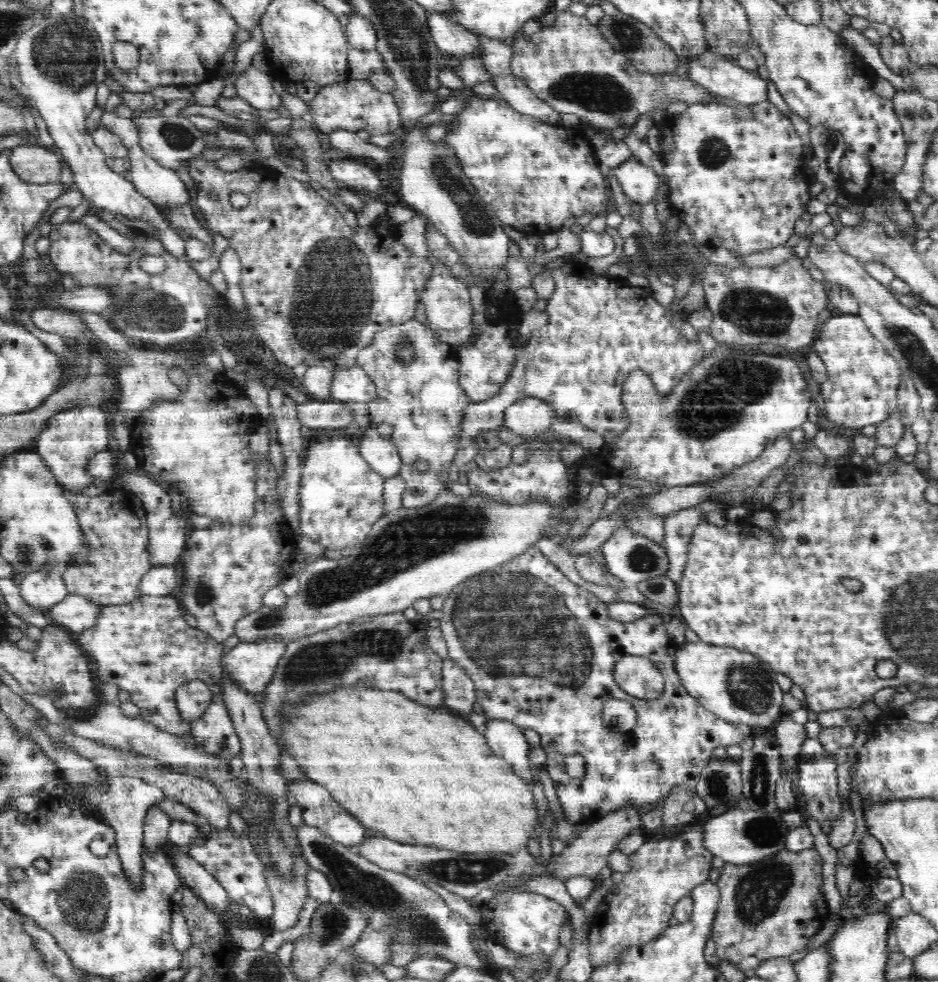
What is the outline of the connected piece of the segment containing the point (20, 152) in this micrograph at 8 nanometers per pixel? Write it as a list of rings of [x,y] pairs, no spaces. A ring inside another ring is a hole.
[[[30,142],[12,150],[9,163],[14,173],[26,183],[47,184],[61,180],[63,158],[55,148]]]

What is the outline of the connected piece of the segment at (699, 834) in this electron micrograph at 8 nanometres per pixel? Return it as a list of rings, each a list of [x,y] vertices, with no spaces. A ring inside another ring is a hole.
[[[700,817],[678,835],[648,834],[648,839],[630,854],[630,871],[623,881],[616,883],[603,898],[592,916],[588,932],[592,965],[617,961],[631,946],[641,945],[658,938],[670,926],[674,905],[692,892],[695,886],[709,880],[713,854],[703,842],[703,826],[706,819]]]

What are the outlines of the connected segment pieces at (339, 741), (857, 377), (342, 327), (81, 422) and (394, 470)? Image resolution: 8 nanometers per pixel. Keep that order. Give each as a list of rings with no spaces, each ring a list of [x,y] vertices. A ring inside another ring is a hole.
[[[374,687],[336,690],[332,694],[324,694],[324,696],[312,698],[312,700],[314,702],[300,704],[300,706],[286,710],[288,722],[284,724],[283,734],[283,738],[286,740],[286,751],[300,764],[300,769],[304,771],[308,779],[312,778],[312,781],[325,786],[334,800],[342,804],[372,835],[411,845],[456,850],[464,854],[480,854],[480,852],[482,854],[484,852],[512,854],[516,850],[527,848],[532,834],[540,837],[540,832],[542,832],[540,819],[542,819],[543,813],[538,812],[531,787],[528,786],[526,780],[513,771],[507,760],[494,756],[487,745],[487,739],[471,723],[468,723],[465,717],[448,713],[442,708],[422,706],[393,690],[374,690]]]
[[[858,314],[831,316],[820,326],[820,334],[814,342],[816,354],[824,361],[827,376],[821,384],[821,396],[826,406],[826,418],[848,429],[863,428],[869,424],[877,425],[888,420],[898,410],[897,393],[903,378],[901,368],[890,356],[882,343],[869,331],[867,324]]]
[[[202,155],[190,159],[189,172],[192,179],[198,184],[195,204],[196,208],[200,210],[202,218],[206,220],[206,226],[213,236],[224,236],[228,240],[229,248],[236,251],[241,263],[240,268],[240,287],[242,287],[242,294],[246,310],[248,311],[248,319],[252,324],[255,338],[260,340],[272,350],[276,360],[285,364],[288,367],[295,367],[298,364],[306,364],[306,366],[324,366],[330,369],[346,369],[350,366],[357,365],[357,356],[362,348],[370,346],[374,336],[378,334],[378,329],[383,326],[394,326],[394,324],[402,324],[406,320],[414,319],[415,308],[417,302],[421,300],[421,294],[425,287],[426,281],[429,281],[430,273],[432,272],[432,265],[429,261],[422,261],[418,257],[414,257],[414,253],[408,251],[402,243],[398,240],[396,228],[387,230],[379,223],[379,219],[370,224],[368,228],[361,229],[359,226],[357,231],[352,231],[344,221],[340,212],[322,198],[310,183],[300,182],[294,178],[286,178],[281,174],[276,174],[272,170],[260,167],[254,164],[253,167],[244,168],[237,172],[222,172],[216,167],[216,161],[205,160]],[[234,193],[242,193],[249,198],[249,205],[243,209],[235,209],[230,204],[230,196]],[[211,195],[216,195],[216,200],[210,198]]]
[[[80,406],[62,410],[54,414],[46,428],[42,430],[32,448],[53,472],[58,484],[74,494],[81,494],[84,488],[92,484],[92,475],[88,471],[90,458],[99,452],[112,448],[112,437],[108,433],[106,412],[99,406]]]
[[[374,422],[366,429],[356,431],[355,436],[360,454],[372,470],[384,478],[399,474],[402,461],[397,446],[390,436],[378,432],[378,427]]]

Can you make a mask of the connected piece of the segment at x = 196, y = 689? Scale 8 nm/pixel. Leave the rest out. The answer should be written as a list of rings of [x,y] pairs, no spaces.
[[[193,680],[182,684],[174,694],[176,708],[186,723],[196,722],[204,714],[212,699],[205,682]]]

